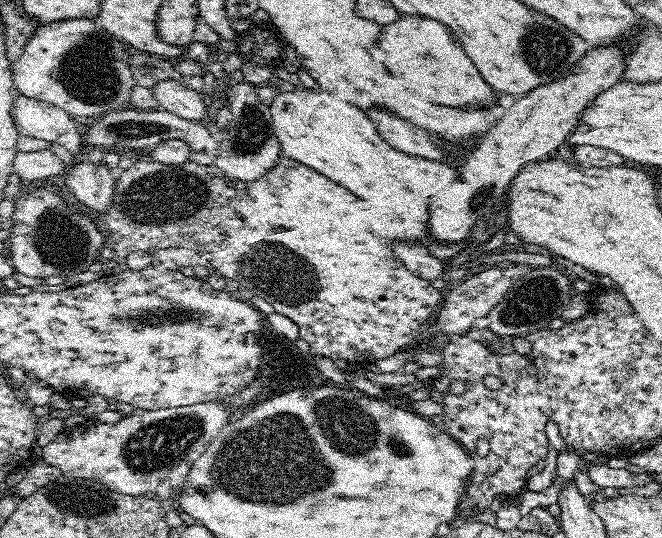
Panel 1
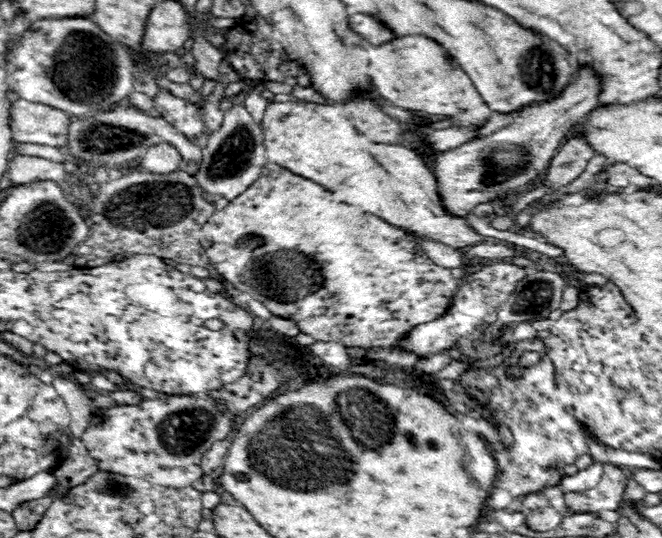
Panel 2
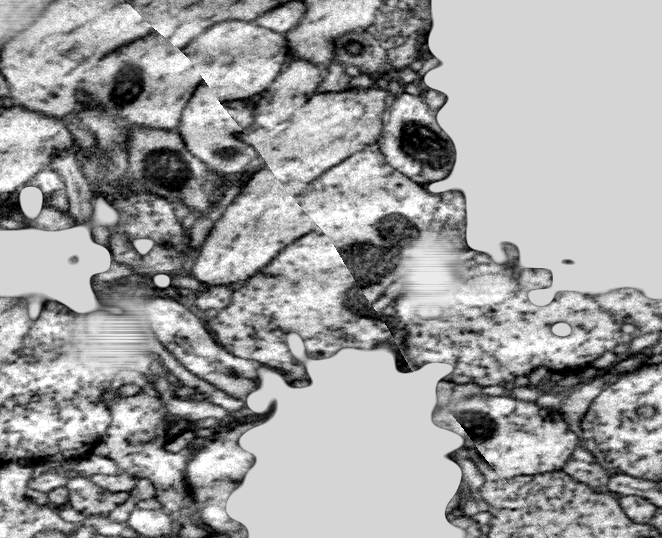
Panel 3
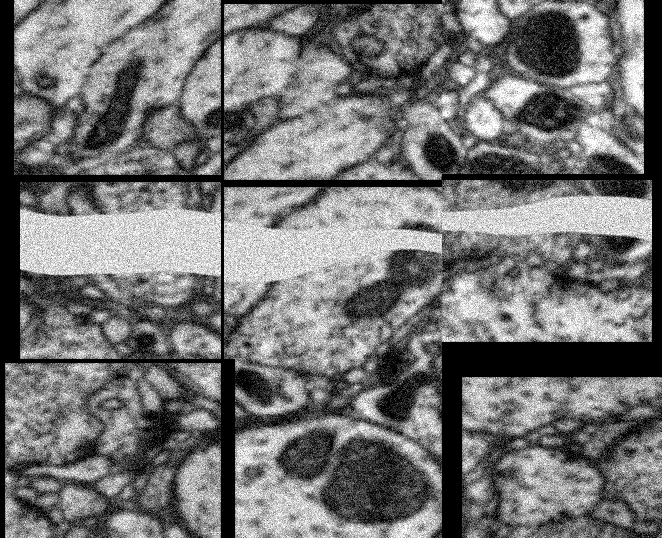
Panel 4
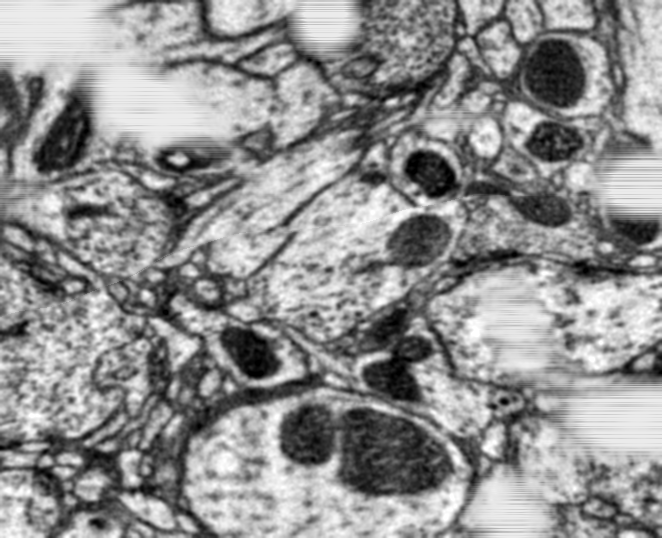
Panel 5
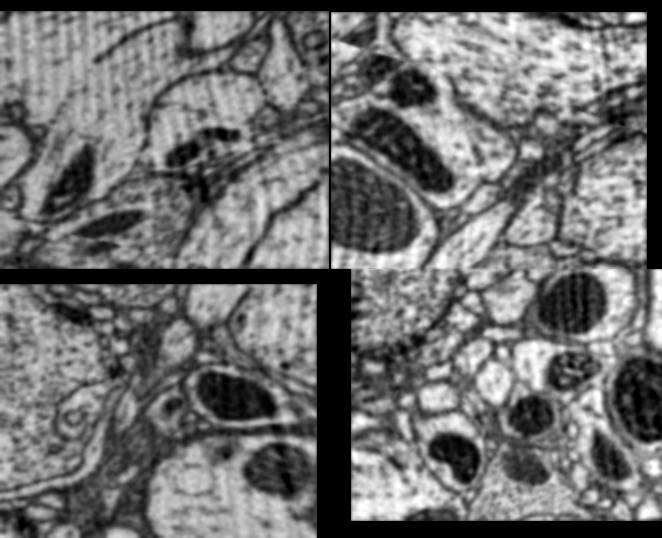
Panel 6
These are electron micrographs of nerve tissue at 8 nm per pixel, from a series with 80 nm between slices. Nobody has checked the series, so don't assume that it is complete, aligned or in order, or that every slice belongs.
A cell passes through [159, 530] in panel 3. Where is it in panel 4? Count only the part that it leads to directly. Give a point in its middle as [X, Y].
[139, 528]

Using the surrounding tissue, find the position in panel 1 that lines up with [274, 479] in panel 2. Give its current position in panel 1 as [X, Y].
[237, 495]

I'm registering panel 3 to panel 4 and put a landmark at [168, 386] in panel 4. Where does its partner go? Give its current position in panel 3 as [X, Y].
[165, 375]

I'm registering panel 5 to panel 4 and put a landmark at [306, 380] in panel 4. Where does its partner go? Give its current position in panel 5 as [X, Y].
[292, 342]

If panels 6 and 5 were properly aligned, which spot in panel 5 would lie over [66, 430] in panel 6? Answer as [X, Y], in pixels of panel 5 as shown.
[94, 392]

